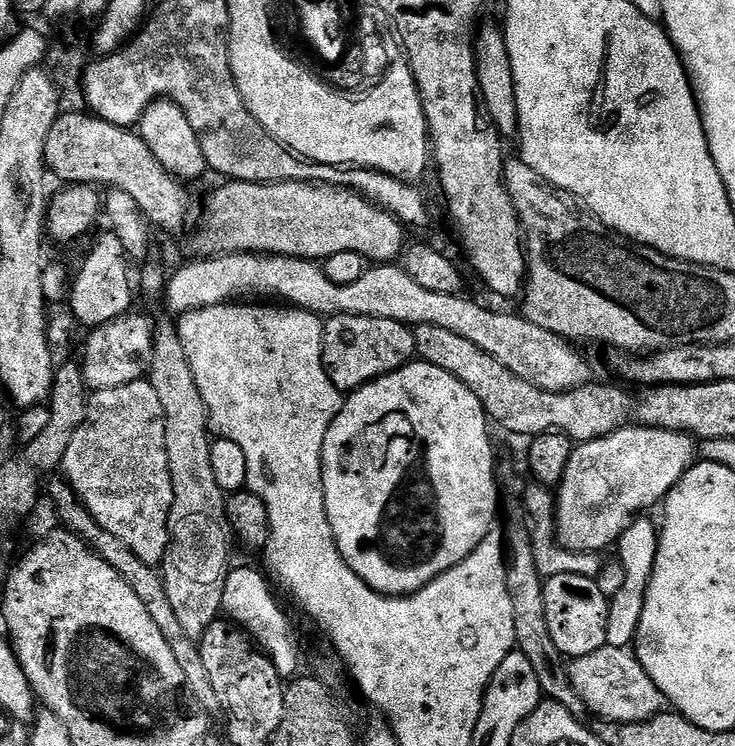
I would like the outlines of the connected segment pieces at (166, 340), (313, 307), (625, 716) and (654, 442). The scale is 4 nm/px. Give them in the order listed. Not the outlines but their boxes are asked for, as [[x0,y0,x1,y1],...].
[[146,320,234,642],[166,252,593,392],[568,647,665,724],[555,426,698,553]]

